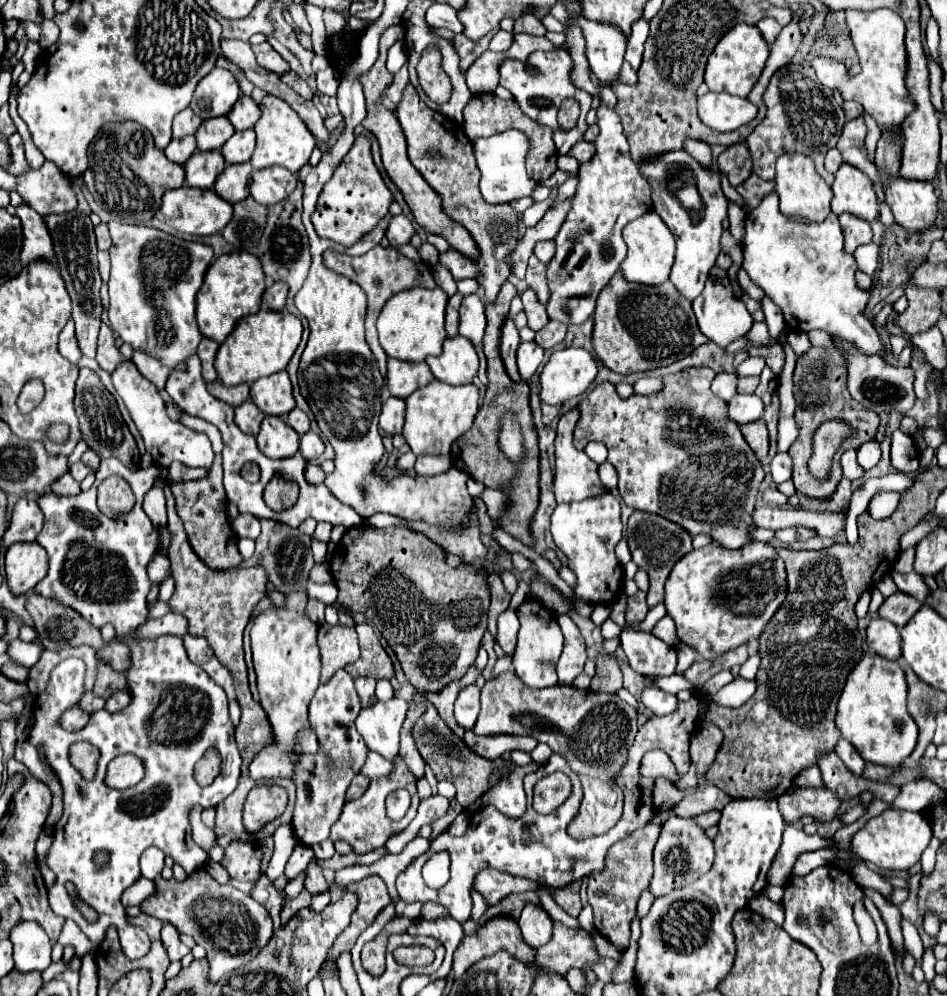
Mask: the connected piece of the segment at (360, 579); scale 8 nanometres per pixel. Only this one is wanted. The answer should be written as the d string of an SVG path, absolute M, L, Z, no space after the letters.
M373 527L347 529L329 567L339 589L337 601L341 605L359 613L369 613L373 617L371 623L375 625L381 623L379 613L383 613L383 625L379 631L397 655L405 677L421 695L439 691L439 687L445 687L467 673L487 629L487 577L483 573L475 573L469 565L459 569L447 567L443 561L443 549L423 533L411 529Z

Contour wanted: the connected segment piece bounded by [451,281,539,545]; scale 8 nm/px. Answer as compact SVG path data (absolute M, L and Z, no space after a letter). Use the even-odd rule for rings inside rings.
M505 281L501 285L501 291L497 295L497 299L493 303L485 305L485 315L487 315L487 329L485 329L485 337L483 337L483 351L487 357L487 393L483 399L483 405L479 407L477 419L473 423L473 427L461 435L461 439L457 439L451 447L451 463L453 467L457 467L459 471L465 471L469 477L473 477L475 481L483 483L485 487L491 489L499 489L503 493L507 493L507 507L503 511L503 517L497 519L497 525L511 533L513 537L521 539L525 545L531 545L531 537L529 537L529 521L531 515L537 509L537 497L539 497L539 449L537 449L537 433L533 427L533 419L531 419L531 409L529 409L529 387L525 381L515 383L503 365L501 353L499 353L499 345L501 345L501 325L505 323L507 315L509 315L509 303L511 299L517 295L513 283ZM507 411L513 411L515 419L519 421L521 427L521 435L523 435L523 461L521 463L513 463L505 457L505 453L499 447L499 433L501 433L501 419Z

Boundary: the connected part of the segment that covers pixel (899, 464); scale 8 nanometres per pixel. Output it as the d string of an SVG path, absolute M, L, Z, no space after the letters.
M897 429L893 433L891 443L891 465L901 473L917 473L917 463L919 463L919 451L915 439Z

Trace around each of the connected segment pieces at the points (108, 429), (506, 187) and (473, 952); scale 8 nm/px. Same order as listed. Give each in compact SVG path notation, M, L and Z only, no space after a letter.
M83 367L79 371L79 379L77 379L77 387L75 387L75 411L77 411L79 423L81 423L81 433L83 433L85 443L101 459L117 457L127 469L131 469L131 471L139 469L139 451L137 451L135 439L129 433L129 429L127 429L119 409L117 409L113 395L105 389L105 385L97 377L97 373L87 369L87 367Z
M509 129L502 133L497 133L489 139L475 139L473 141L473 151L477 157L477 165L481 169L481 193L483 199L490 204L501 204L531 195L535 181L525 173L525 156L529 151L531 143L529 137L523 135L523 131Z
M497 915L479 925L475 933L463 937L453 957L453 977L459 979L473 963L499 951L511 953L525 965L531 965L535 961L535 951L521 939L517 921L509 915Z

